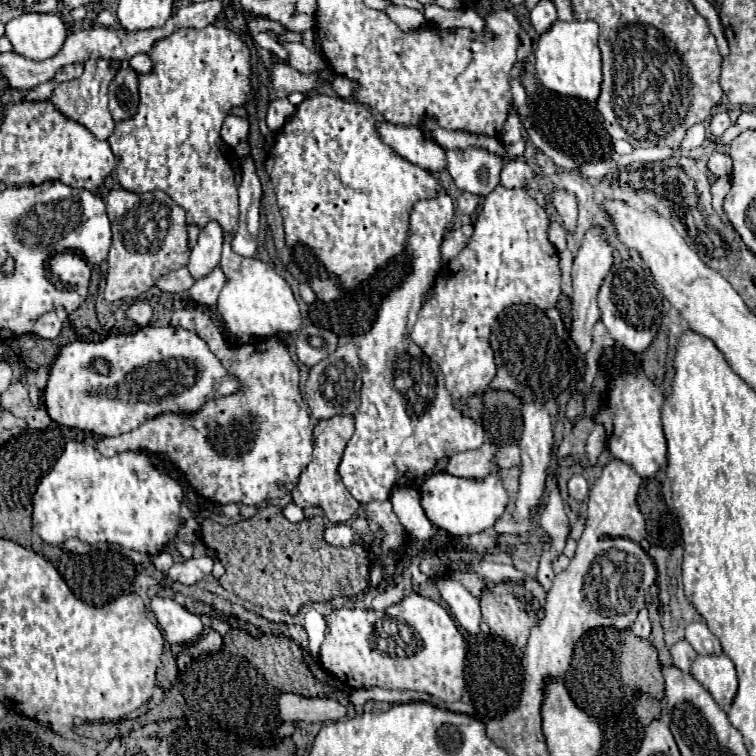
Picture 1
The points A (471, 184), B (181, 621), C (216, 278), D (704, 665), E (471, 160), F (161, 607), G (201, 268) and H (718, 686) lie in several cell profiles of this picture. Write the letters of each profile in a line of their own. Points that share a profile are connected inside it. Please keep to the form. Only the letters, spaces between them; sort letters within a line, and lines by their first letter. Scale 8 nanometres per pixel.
A E
B F
C
D H
G

